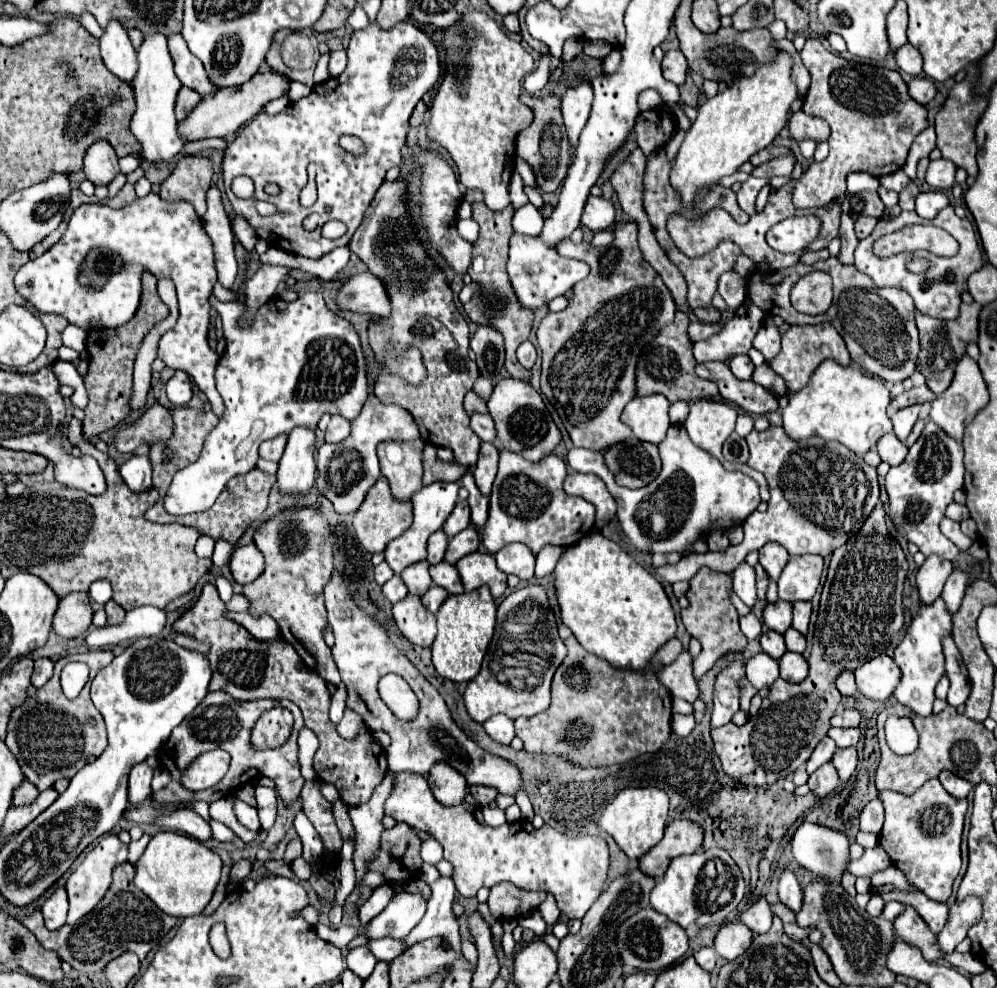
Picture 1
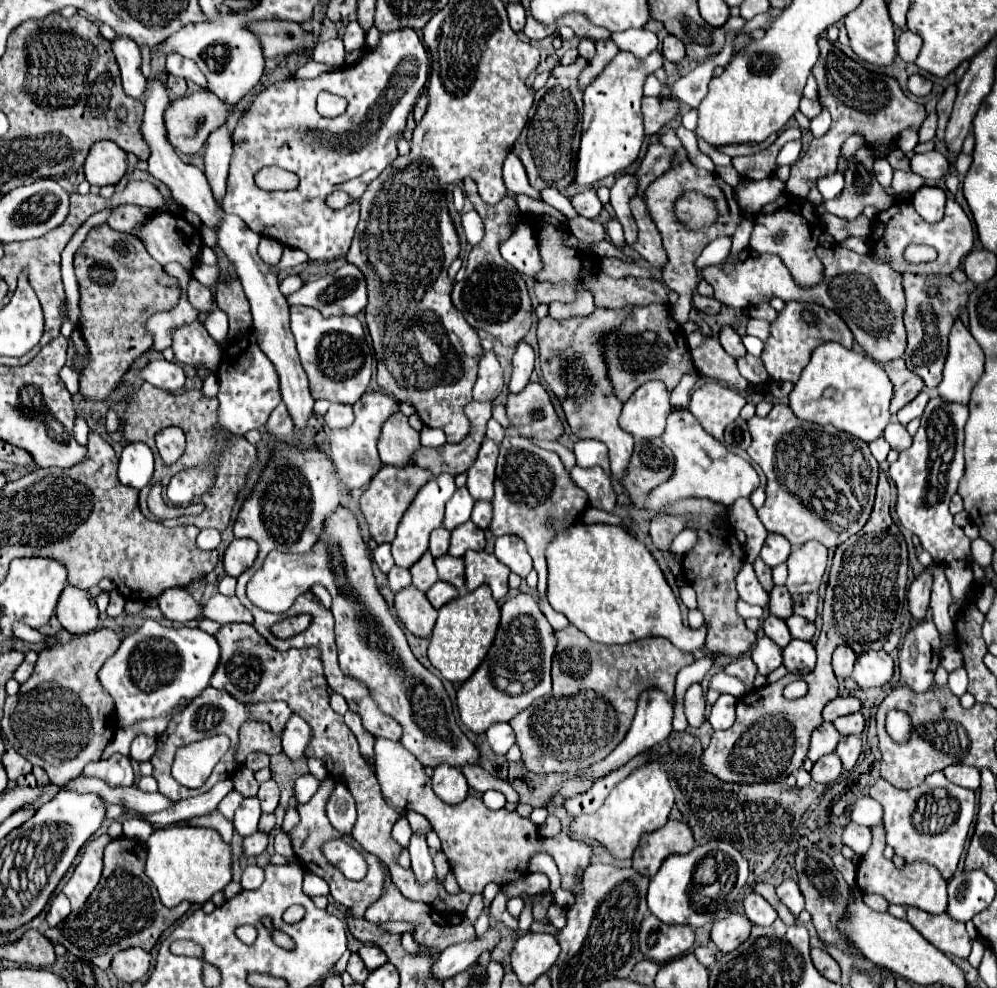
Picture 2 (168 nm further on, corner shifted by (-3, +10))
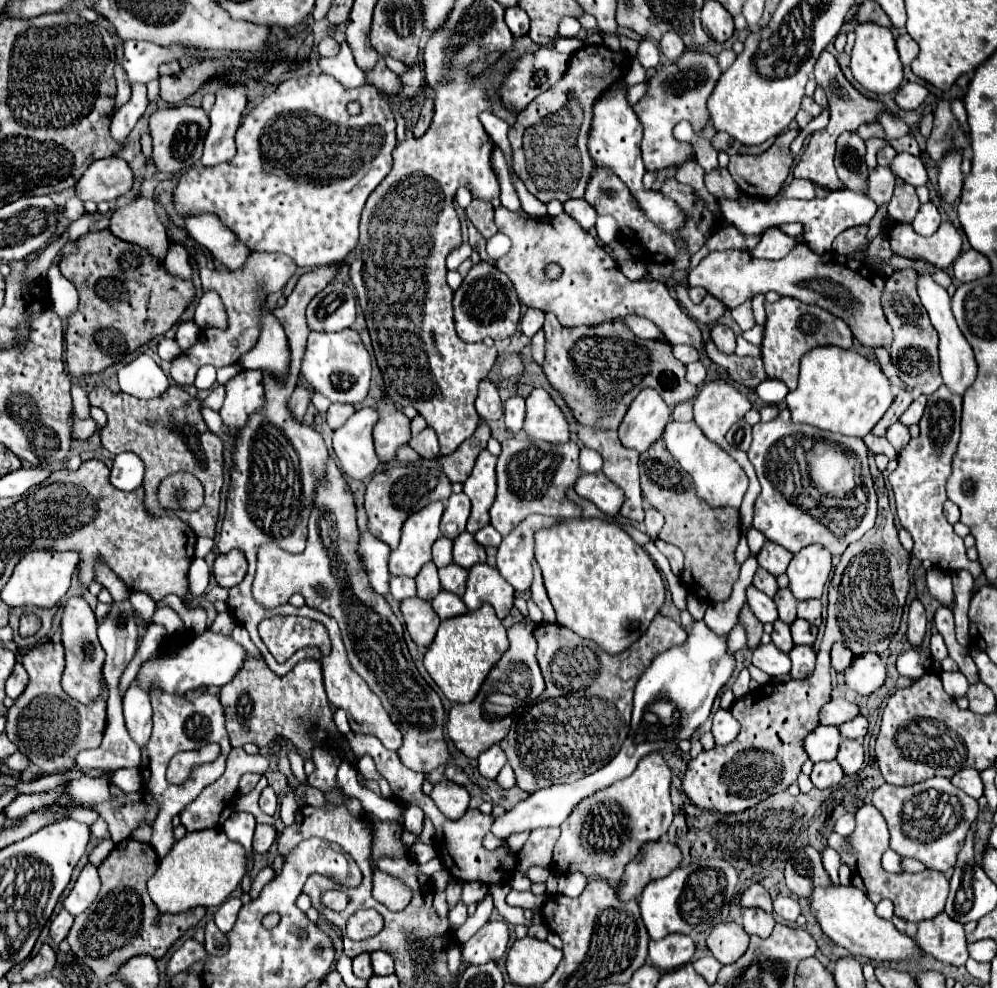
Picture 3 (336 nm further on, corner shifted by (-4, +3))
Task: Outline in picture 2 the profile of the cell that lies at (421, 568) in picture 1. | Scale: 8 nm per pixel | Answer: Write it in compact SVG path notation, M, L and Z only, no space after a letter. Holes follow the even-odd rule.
M425 552L411 568L409 568L411 576L413 576L413 586L419 588L421 592L427 592L435 582L437 582L437 570L433 564L433 556L429 552Z

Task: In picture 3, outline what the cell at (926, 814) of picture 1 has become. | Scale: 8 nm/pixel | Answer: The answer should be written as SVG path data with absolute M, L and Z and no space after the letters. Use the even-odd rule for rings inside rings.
M932 777L910 787L884 783L874 791L872 803L888 823L890 849L942 873L954 867L956 853L964 845L966 833L978 815L978 801L962 793L946 777Z

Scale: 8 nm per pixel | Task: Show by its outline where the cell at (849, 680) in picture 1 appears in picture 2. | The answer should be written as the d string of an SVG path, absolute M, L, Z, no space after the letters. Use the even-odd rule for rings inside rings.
M839 646L835 652L833 652L833 672L839 680L845 680L851 676L853 672L853 666L855 666L855 652L847 646Z

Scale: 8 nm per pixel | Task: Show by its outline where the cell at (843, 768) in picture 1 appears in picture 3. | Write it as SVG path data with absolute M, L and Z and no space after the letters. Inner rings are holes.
M844 739L844 741L840 743L836 761L840 763L840 767L844 769L846 775L856 773L856 771L862 767L862 763L864 763L864 749L862 749L862 743L852 741L852 739Z

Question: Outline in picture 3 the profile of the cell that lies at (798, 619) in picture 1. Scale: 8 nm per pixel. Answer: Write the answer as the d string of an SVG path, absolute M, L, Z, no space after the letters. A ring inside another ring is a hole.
M808 599L808 601L798 603L798 617L800 619L806 619L814 625L820 625L820 613L822 613L820 599Z

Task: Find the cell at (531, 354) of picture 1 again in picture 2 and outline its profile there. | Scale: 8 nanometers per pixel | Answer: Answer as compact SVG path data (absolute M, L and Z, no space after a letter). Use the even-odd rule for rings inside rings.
M519 342L517 352L513 356L513 376L509 382L509 392L521 392L527 386L533 366L535 366L533 348L527 342Z

